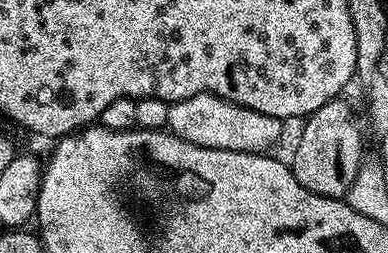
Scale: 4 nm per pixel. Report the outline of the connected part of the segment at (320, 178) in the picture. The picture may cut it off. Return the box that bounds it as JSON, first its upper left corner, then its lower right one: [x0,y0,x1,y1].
[291,97,365,199]

